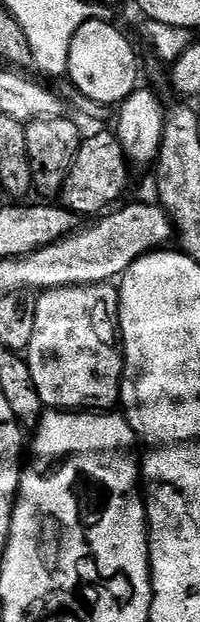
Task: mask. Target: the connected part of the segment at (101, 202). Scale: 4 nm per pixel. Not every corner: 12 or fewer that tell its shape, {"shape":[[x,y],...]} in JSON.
{"shape":[[113,132],[78,149],[61,204],[98,215],[123,200],[126,152]]}

